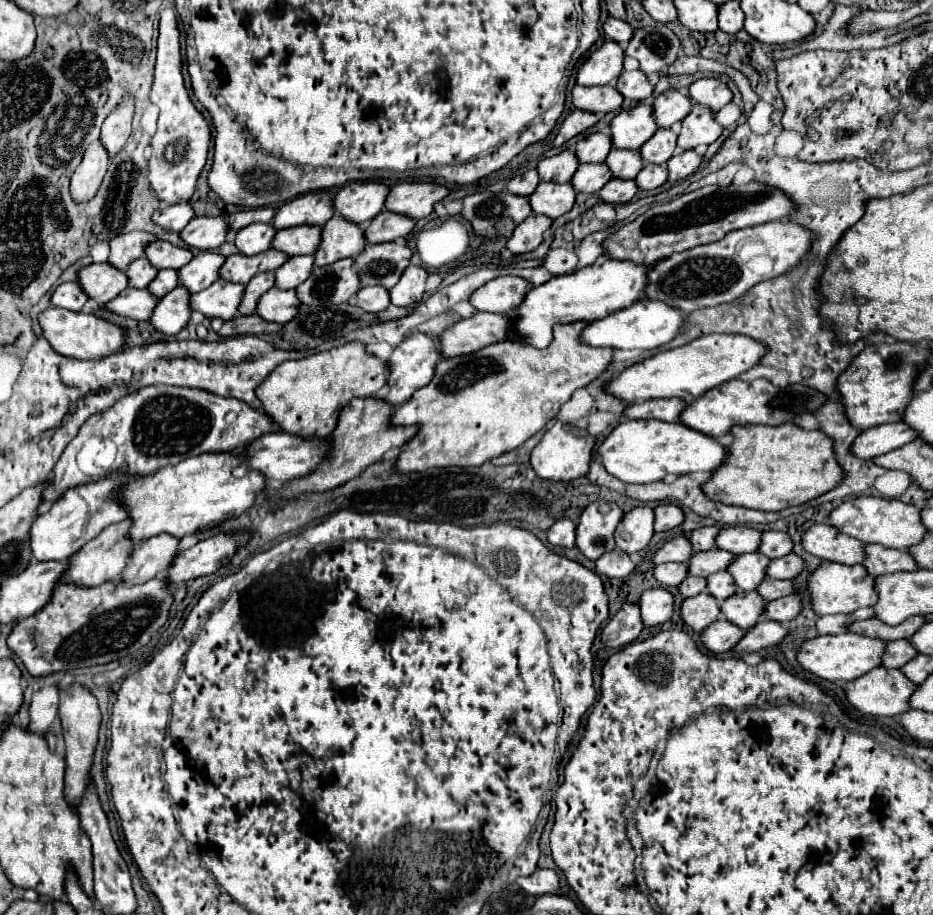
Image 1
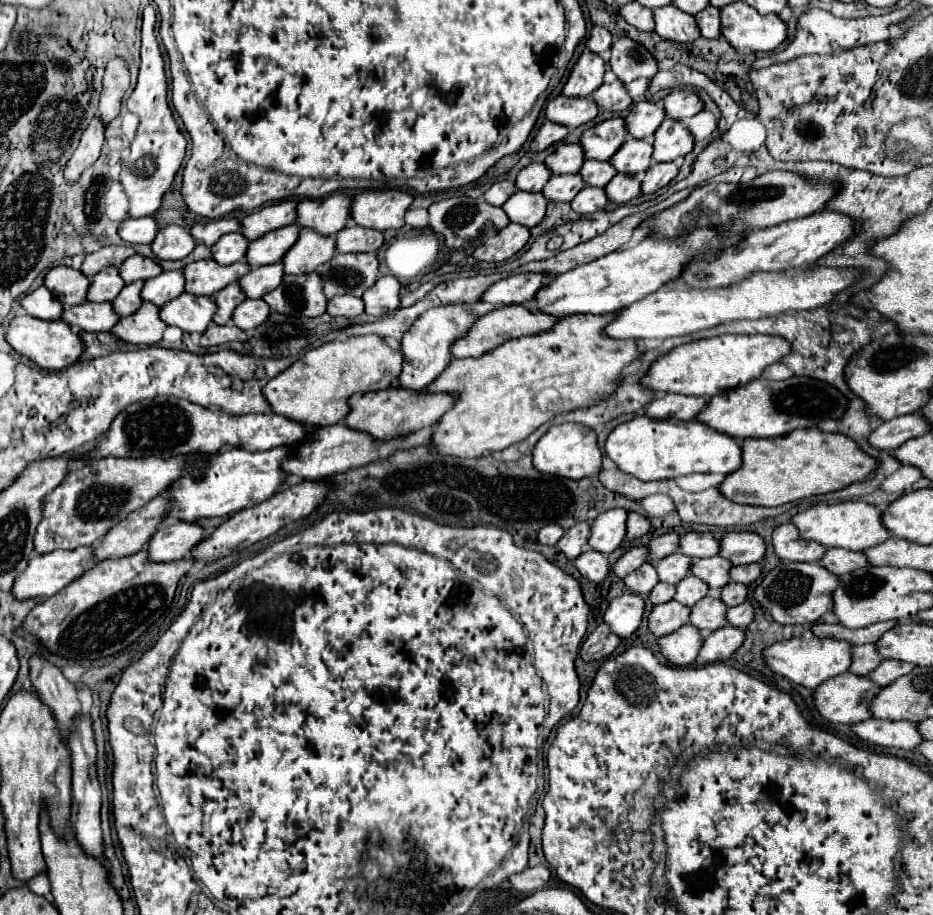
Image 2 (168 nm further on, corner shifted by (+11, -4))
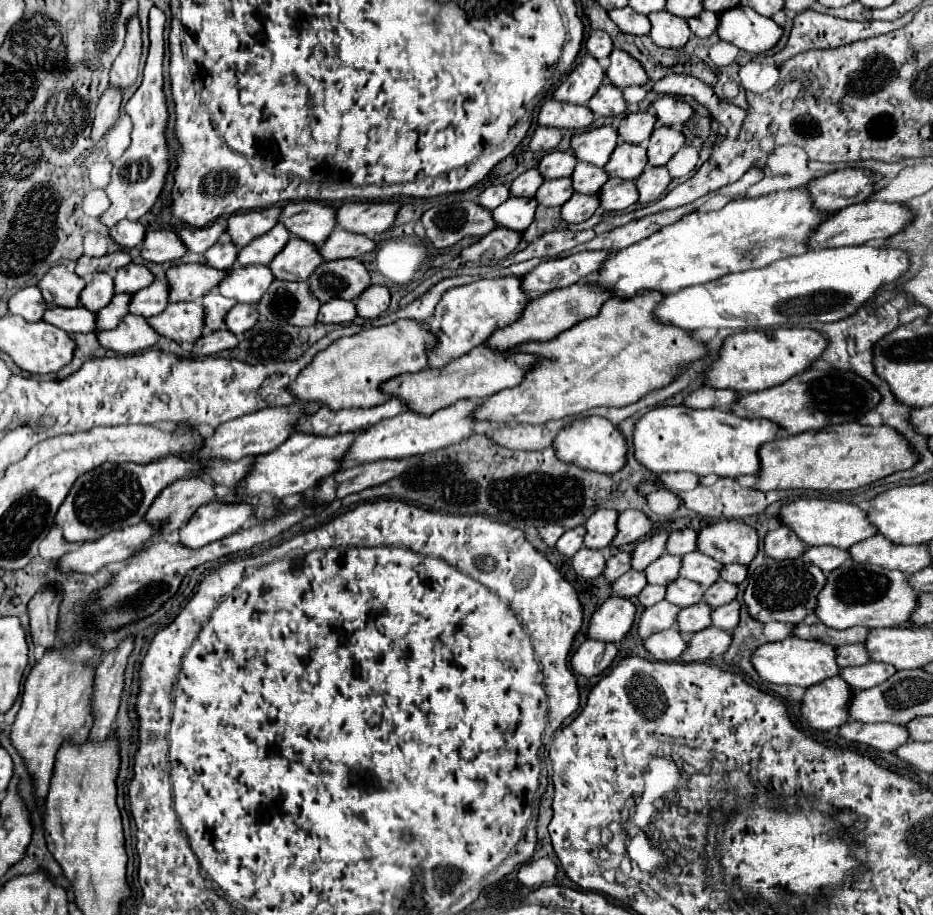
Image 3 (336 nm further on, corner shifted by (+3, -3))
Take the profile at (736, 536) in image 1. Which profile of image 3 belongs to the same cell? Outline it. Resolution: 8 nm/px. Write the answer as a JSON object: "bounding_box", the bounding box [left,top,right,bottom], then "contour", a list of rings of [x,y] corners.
{"bounding_box":[666,528,698,556],"contour":[[[686,528],[686,530],[676,530],[670,534],[670,540],[666,544],[666,552],[674,556],[684,556],[688,552],[698,550],[698,532]]]}

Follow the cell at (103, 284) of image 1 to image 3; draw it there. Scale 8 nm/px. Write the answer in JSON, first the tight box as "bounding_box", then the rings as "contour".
{"bounding_box":[38,264,86,308],"contour":[[[58,264],[46,272],[46,276],[38,282],[38,288],[42,288],[44,300],[52,306],[64,306],[74,308],[80,302],[80,292],[86,286],[86,282],[80,276],[74,276],[64,264]]]}

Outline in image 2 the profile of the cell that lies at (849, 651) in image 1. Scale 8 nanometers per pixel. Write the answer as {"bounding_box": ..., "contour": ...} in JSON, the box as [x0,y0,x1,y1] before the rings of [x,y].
{"bounding_box":[762,637,852,689],"contour":[[[792,637],[778,641],[762,651],[762,659],[768,669],[772,669],[776,675],[790,679],[792,683],[798,683],[806,689],[816,689],[820,683],[824,683],[830,677],[842,675],[848,671],[852,657],[850,657],[852,645],[848,641],[836,641],[836,639],[820,639],[820,637]]]}

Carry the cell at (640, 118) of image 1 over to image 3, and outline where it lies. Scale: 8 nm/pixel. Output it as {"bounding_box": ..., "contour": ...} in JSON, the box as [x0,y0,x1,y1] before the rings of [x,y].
{"bounding_box":[572,126,618,166],"contour":[[[614,126],[594,128],[572,138],[572,152],[580,162],[590,162],[594,166],[608,164],[614,148],[618,146],[618,130]]]}

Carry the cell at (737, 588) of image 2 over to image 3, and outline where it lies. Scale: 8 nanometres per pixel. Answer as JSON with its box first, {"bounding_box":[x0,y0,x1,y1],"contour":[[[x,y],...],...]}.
{"bounding_box":[704,580,738,608],"contour":[[[718,580],[716,584],[712,584],[712,586],[704,592],[704,600],[706,600],[712,608],[730,604],[732,600],[736,600],[736,596],[738,596],[738,586],[736,586],[736,584],[730,584],[730,582],[726,582],[726,580]]]}

